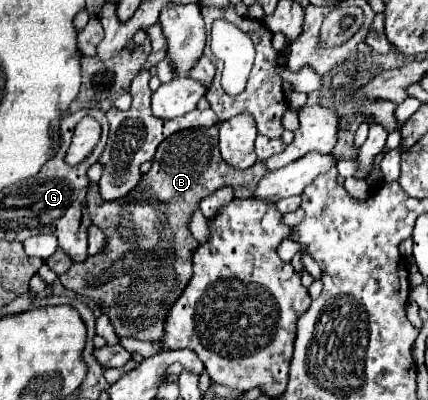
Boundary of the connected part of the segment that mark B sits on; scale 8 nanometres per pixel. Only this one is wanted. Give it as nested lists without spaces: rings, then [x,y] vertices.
[[[218,125],[184,129],[180,133],[174,133],[172,137],[168,137],[160,143],[160,147],[156,149],[156,155],[152,159],[150,171],[140,179],[140,183],[126,197],[116,199],[116,201],[104,201],[100,197],[96,183],[88,189],[86,205],[88,205],[92,223],[104,231],[108,243],[102,253],[92,255],[82,263],[72,265],[60,277],[62,285],[80,295],[92,297],[98,305],[102,305],[106,315],[110,315],[110,321],[112,321],[118,337],[160,341],[164,313],[168,313],[168,305],[172,305],[172,301],[176,301],[176,297],[182,293],[184,285],[188,283],[188,277],[192,277],[192,253],[194,253],[198,241],[192,237],[192,233],[186,229],[186,225],[188,225],[192,211],[198,207],[198,201],[222,185],[234,185],[234,197],[240,197],[240,199],[252,197],[260,179],[266,173],[268,173],[268,167],[264,161],[256,161],[246,171],[236,171],[236,169],[228,167],[218,149]]]

